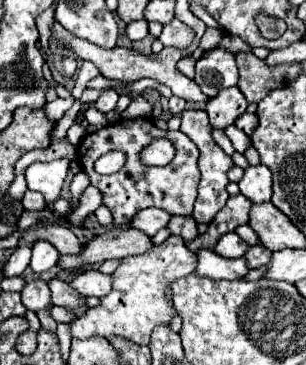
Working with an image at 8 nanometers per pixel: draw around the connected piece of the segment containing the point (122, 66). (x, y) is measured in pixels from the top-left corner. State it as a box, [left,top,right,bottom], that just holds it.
[52,22,208,104]

